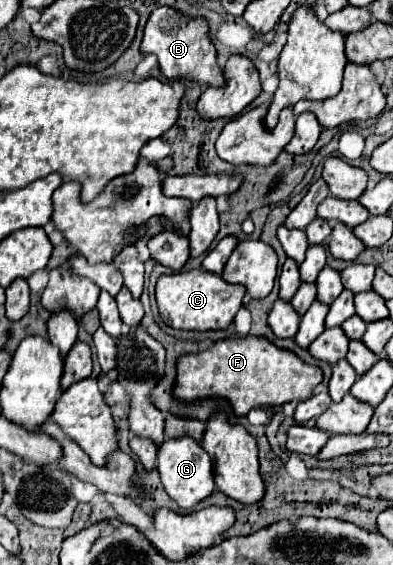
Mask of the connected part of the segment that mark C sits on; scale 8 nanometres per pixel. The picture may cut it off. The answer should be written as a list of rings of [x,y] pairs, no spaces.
[[[204,268],[162,274],[156,284],[156,302],[160,316],[166,324],[180,330],[222,330],[234,322],[236,312],[242,306],[246,288],[242,284],[228,284],[220,274]]]

